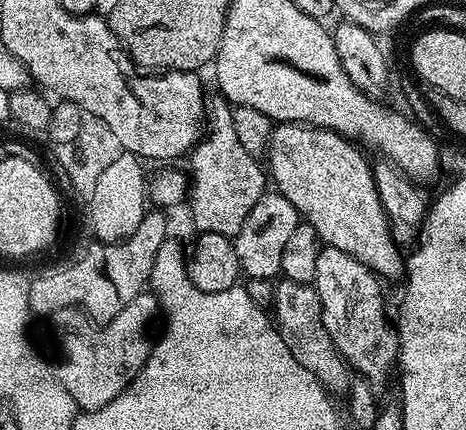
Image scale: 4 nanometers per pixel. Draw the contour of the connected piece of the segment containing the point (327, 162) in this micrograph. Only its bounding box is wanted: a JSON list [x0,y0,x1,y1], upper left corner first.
[267,123,406,280]

